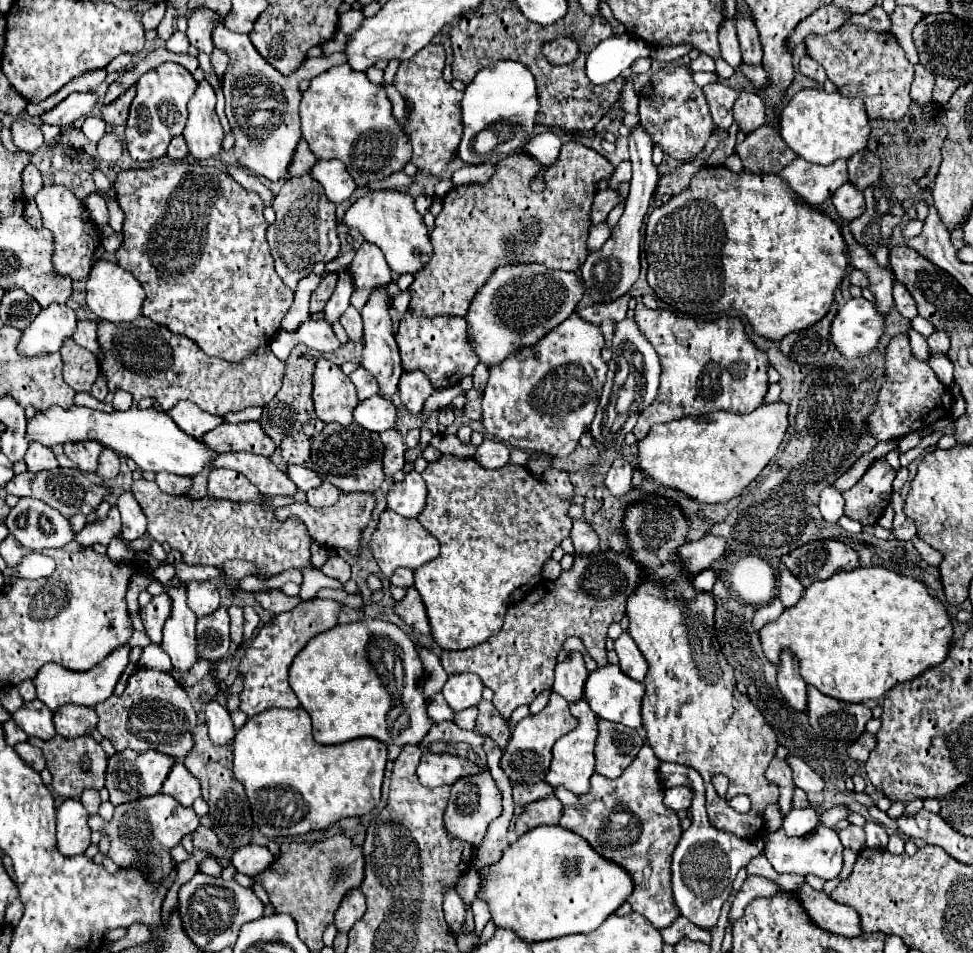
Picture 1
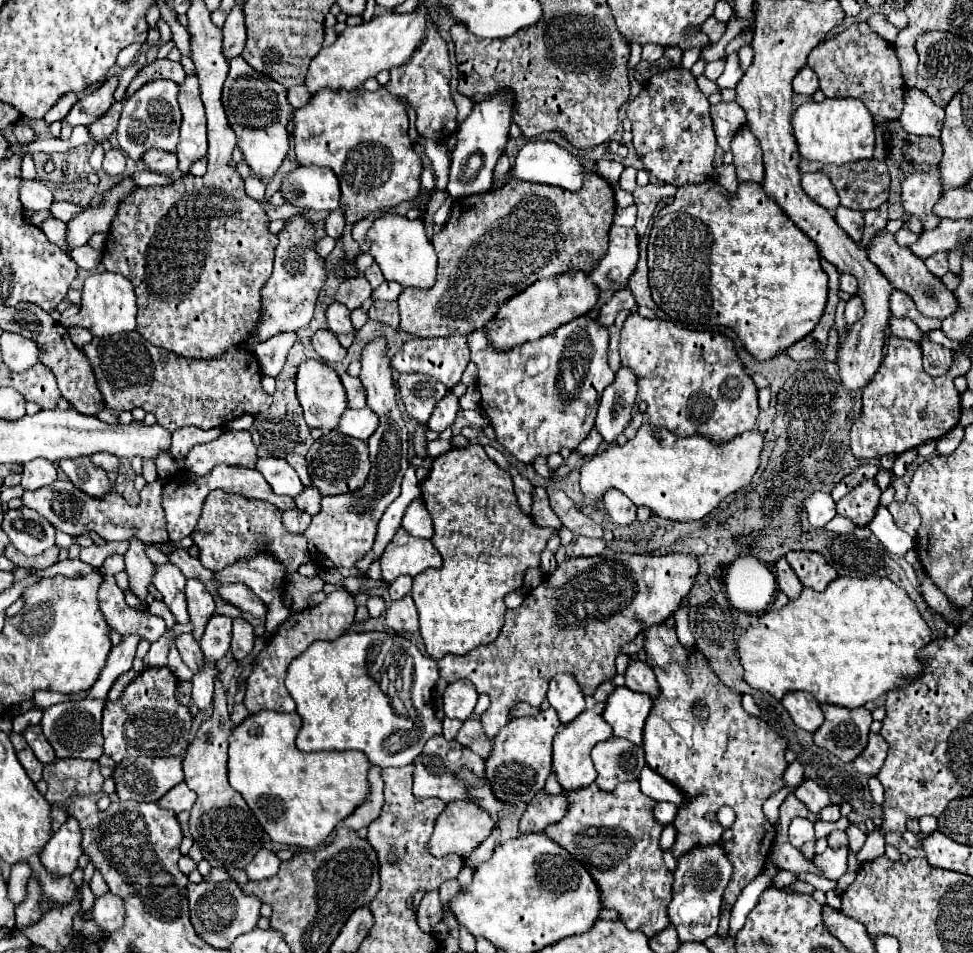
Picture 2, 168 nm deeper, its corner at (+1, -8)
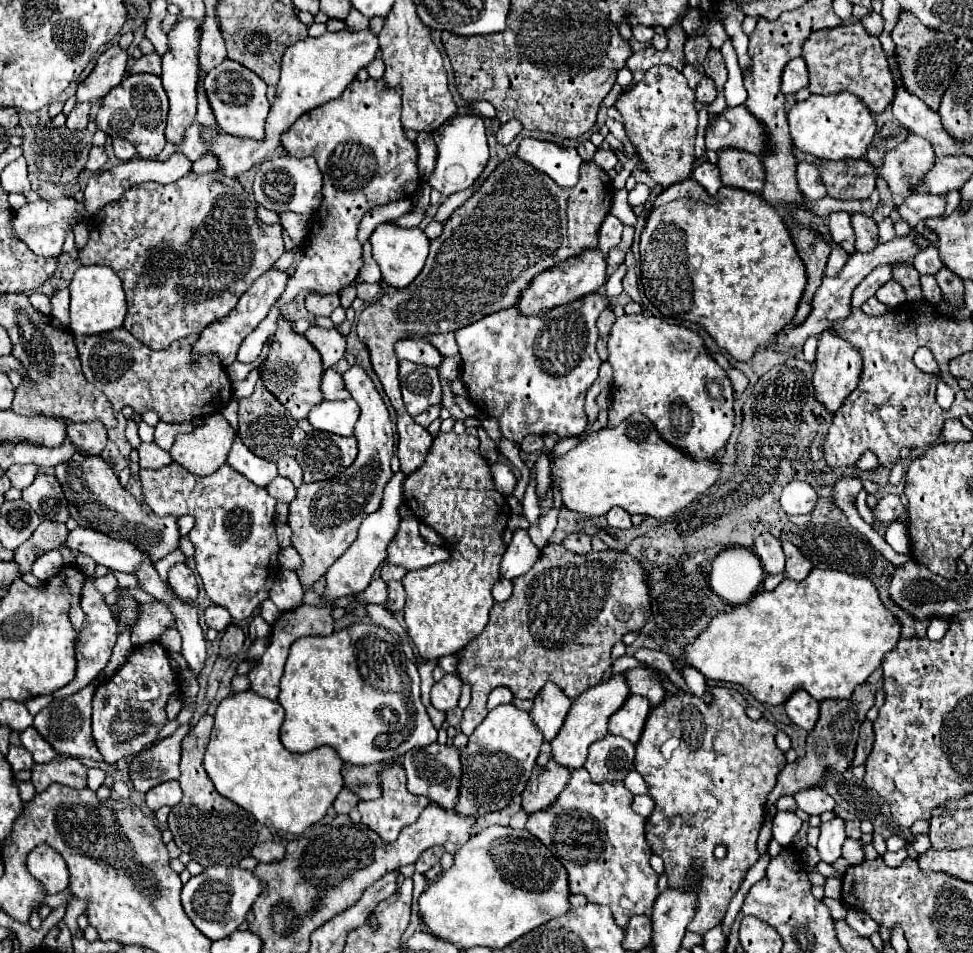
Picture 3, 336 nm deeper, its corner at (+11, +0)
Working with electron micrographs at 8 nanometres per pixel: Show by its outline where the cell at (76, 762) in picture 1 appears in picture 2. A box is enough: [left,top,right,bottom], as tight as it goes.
[43,760,105,802]

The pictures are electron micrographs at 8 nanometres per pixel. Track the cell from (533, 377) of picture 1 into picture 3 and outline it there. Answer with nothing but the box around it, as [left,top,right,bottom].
[455,294,609,442]

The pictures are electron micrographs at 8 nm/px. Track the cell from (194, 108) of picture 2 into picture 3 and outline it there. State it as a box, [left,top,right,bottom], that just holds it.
[163,20,199,144]

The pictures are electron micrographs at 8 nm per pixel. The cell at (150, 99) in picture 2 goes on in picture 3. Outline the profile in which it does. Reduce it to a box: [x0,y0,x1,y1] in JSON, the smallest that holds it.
[97,74,167,158]

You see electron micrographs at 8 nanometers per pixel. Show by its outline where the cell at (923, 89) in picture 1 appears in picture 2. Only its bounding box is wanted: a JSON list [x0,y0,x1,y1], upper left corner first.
[899,88,945,136]

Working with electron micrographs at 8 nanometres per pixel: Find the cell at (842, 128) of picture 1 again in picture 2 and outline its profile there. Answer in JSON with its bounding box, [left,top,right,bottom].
[793,98,875,164]

